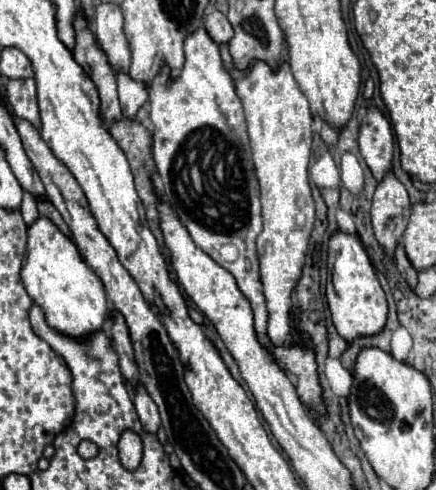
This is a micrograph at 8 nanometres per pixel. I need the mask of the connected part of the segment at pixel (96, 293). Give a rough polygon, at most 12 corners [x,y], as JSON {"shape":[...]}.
{"shape":[[46,216],[28,226],[22,282],[54,330],[102,328],[108,300]]}

